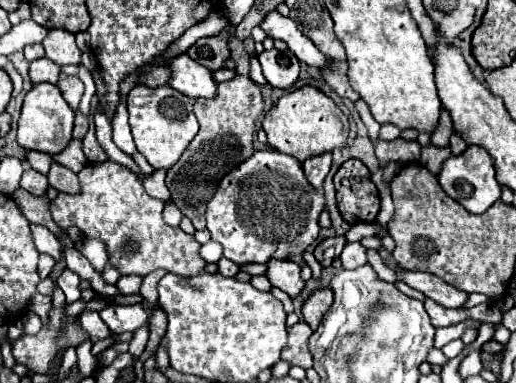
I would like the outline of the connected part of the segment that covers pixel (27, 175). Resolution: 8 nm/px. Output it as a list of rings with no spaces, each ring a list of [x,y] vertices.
[[[25,170],[23,172],[23,178],[21,178],[21,188],[25,188],[27,192],[31,192],[33,196],[45,196],[47,188],[49,188],[49,182],[43,174],[35,172],[35,170]]]

